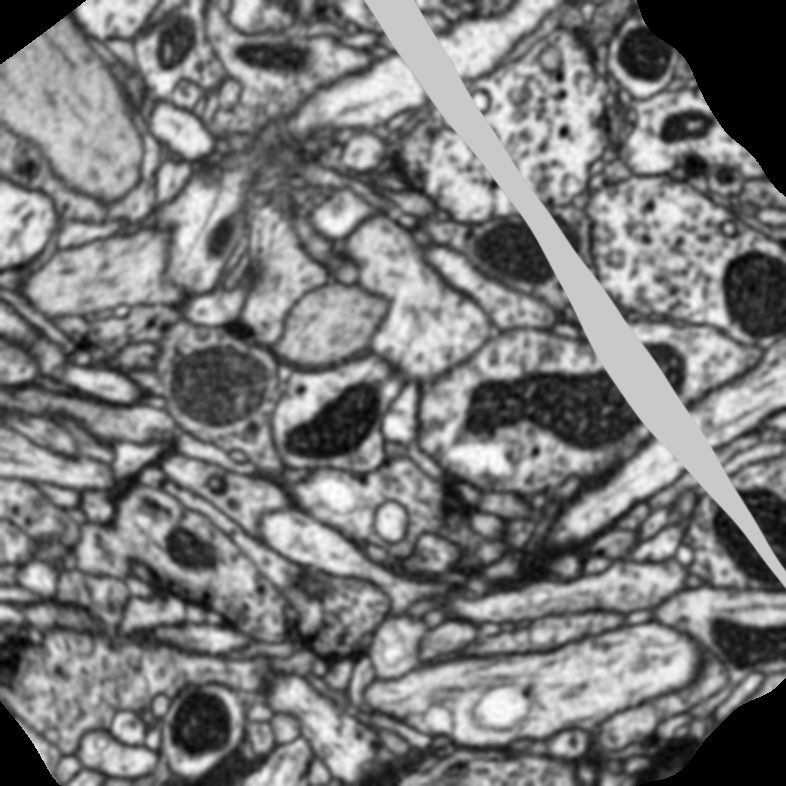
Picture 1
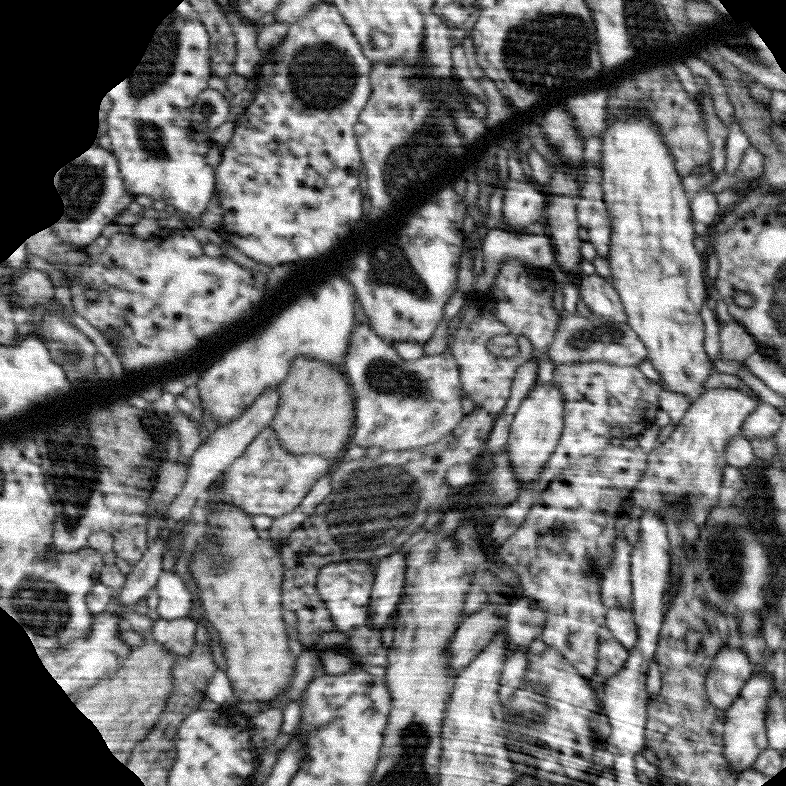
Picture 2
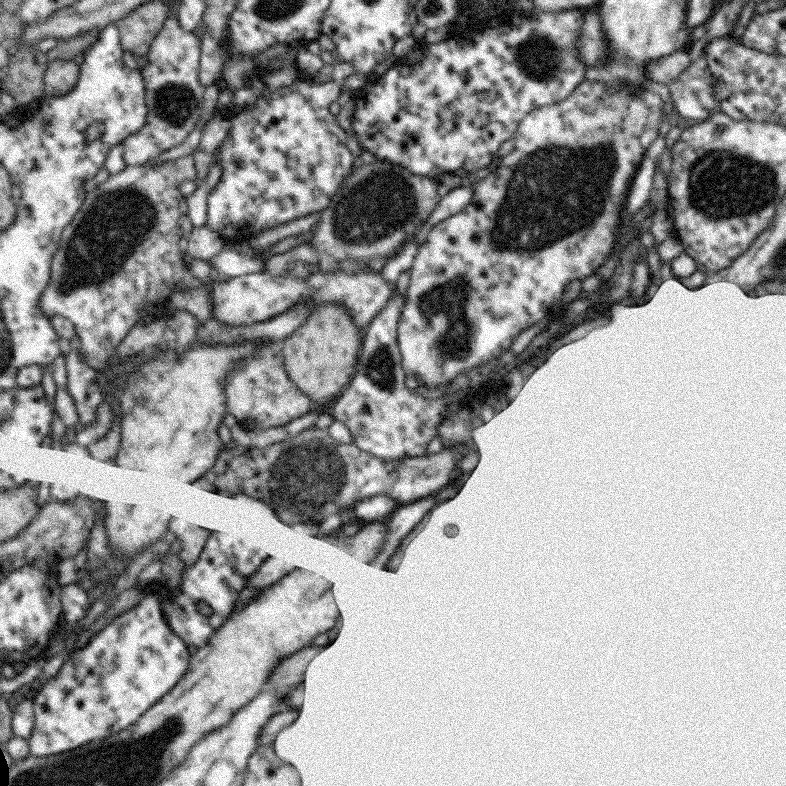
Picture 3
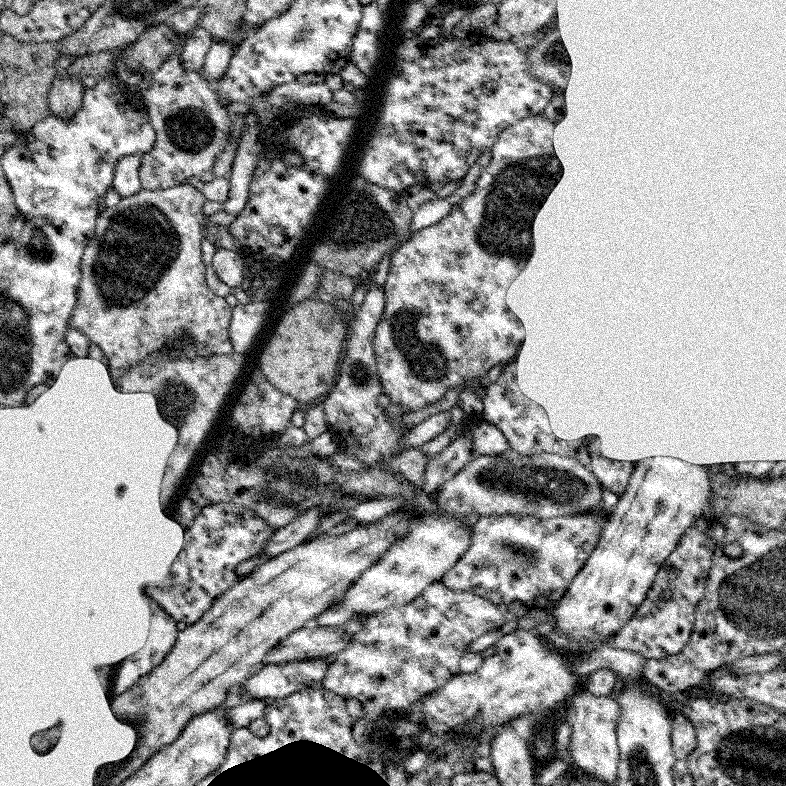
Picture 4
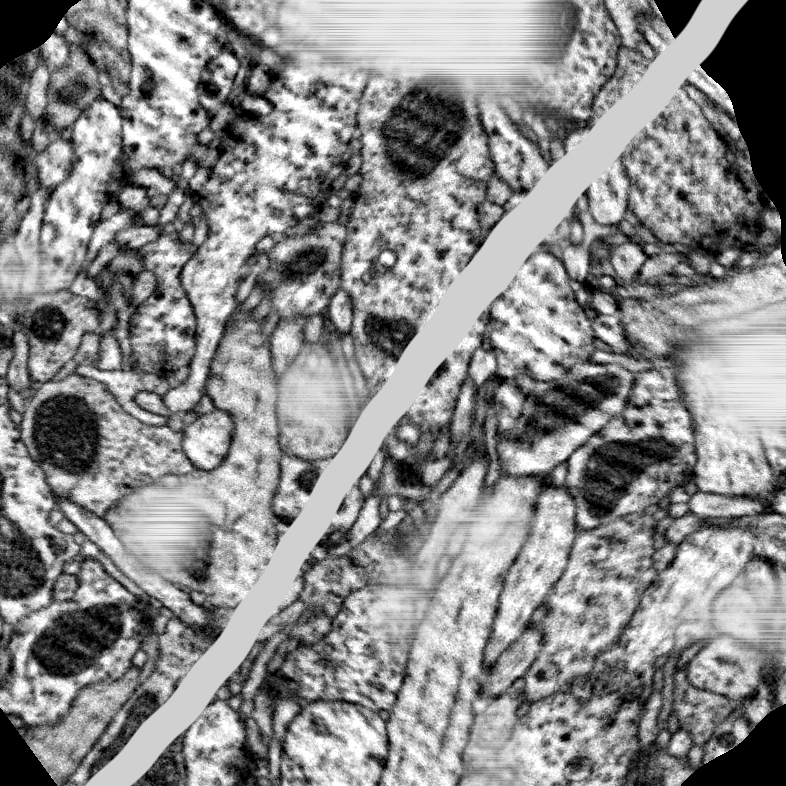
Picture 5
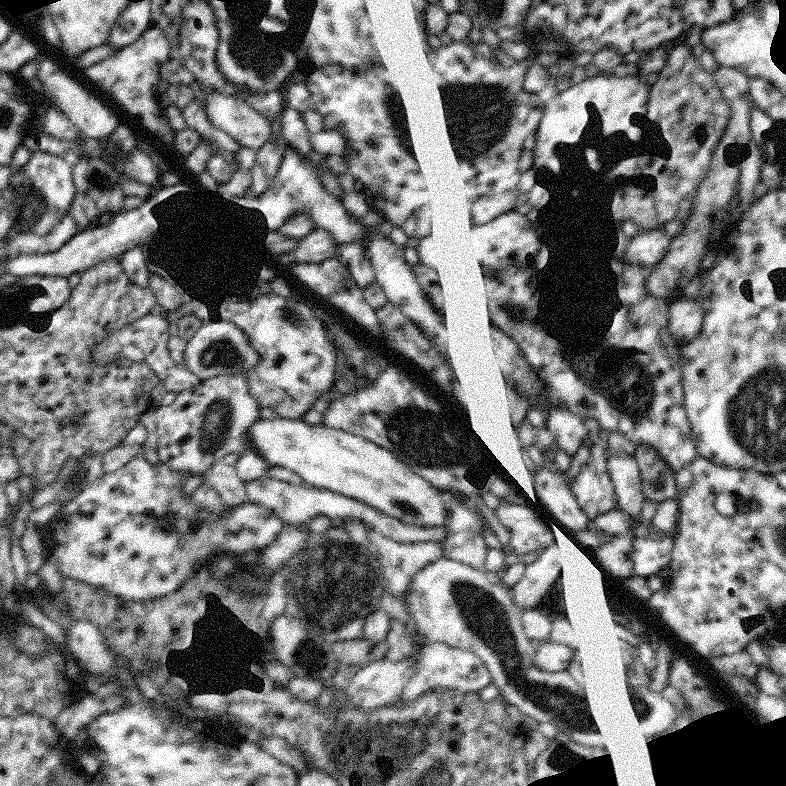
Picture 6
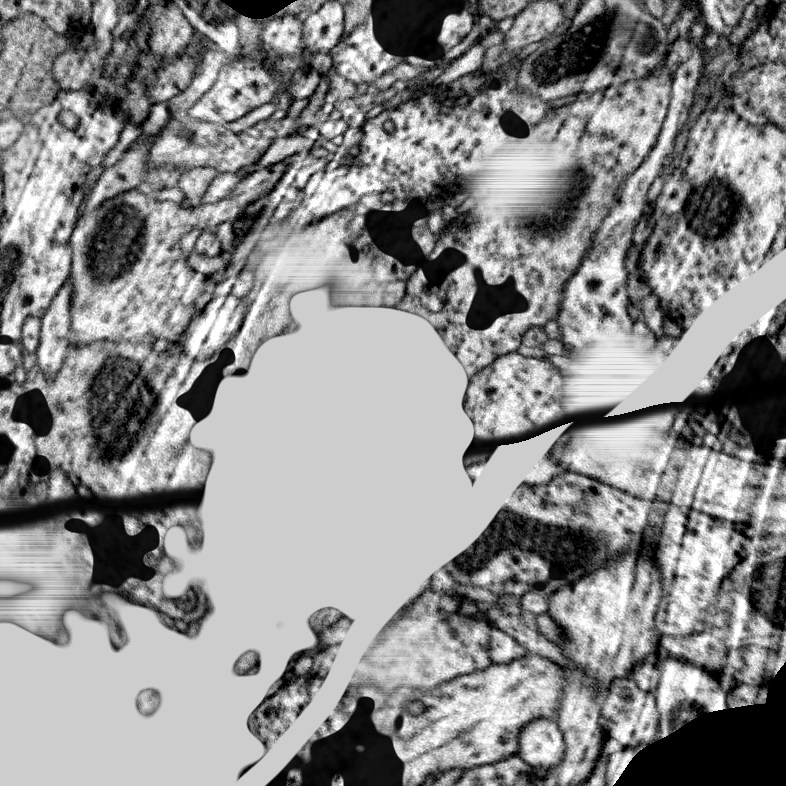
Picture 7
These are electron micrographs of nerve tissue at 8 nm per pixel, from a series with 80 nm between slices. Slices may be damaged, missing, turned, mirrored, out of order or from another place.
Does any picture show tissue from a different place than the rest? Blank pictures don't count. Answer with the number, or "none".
6

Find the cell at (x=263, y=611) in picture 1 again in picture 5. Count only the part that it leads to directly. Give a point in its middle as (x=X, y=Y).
(x=596, y=596)

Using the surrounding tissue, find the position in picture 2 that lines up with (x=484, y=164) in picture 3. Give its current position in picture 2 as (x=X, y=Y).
(x=365, y=206)

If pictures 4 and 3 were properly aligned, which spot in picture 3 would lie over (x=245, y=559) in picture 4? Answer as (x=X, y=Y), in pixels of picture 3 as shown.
(x=258, y=580)

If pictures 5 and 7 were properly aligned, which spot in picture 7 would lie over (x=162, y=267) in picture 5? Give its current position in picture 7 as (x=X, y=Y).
(x=302, y=158)

